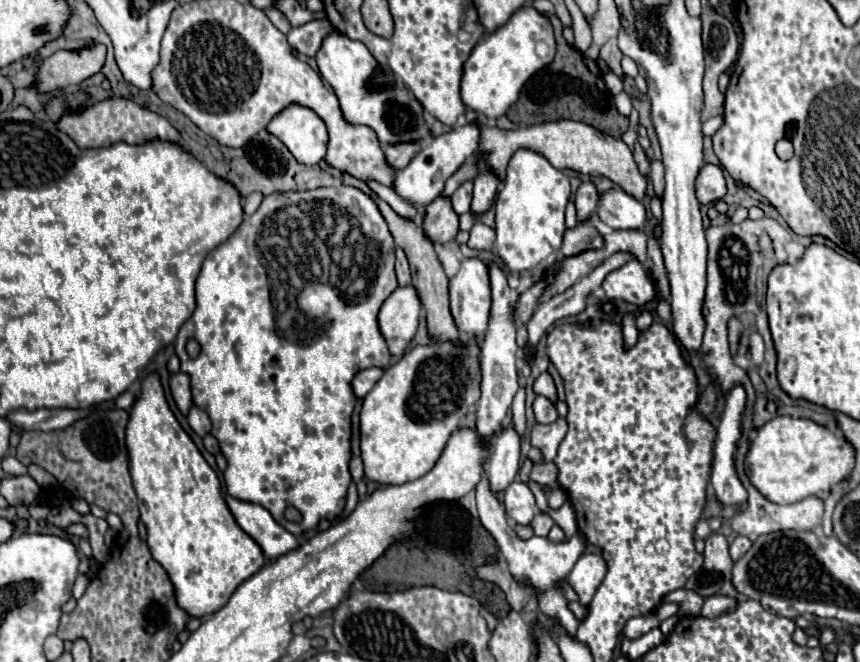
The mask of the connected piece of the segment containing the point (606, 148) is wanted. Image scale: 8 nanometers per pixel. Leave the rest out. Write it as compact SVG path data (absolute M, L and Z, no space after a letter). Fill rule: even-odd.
M556 120L556 122L544 122L544 124L524 126L524 128L516 128L516 130L502 130L502 128L496 128L496 126L482 124L480 126L480 144L478 144L478 152L474 154L474 158L478 162L482 160L484 166L490 172L494 172L500 178L500 182L504 182L508 160L520 148L534 150L534 152L542 154L558 170L568 168L568 170L574 170L574 172L580 172L580 174L608 176L614 184L622 186L636 200L642 200L646 196L648 184L646 184L646 178L638 172L630 148L622 140L606 136L600 130L596 130L596 128L592 128L584 122Z

